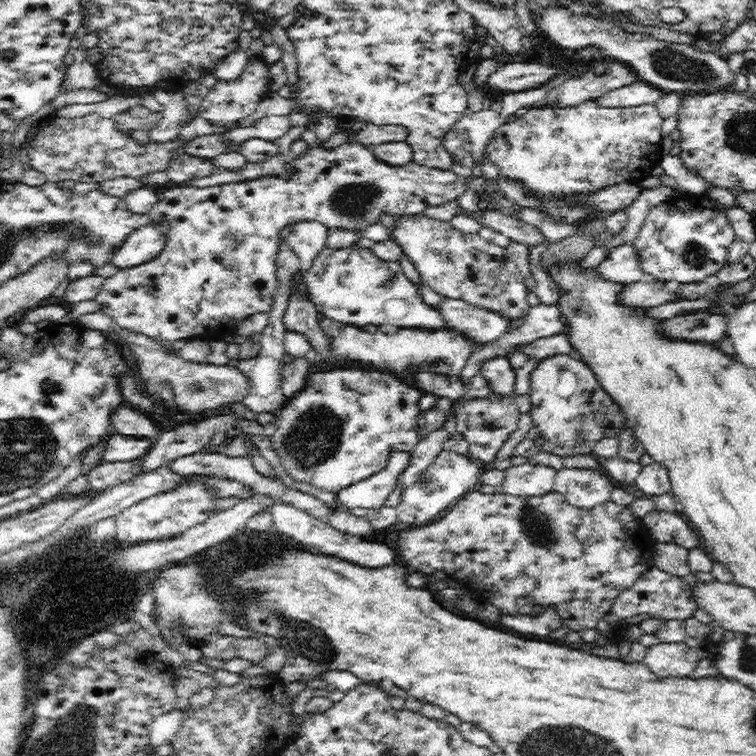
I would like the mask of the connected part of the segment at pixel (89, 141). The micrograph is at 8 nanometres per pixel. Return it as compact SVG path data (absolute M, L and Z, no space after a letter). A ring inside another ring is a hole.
M98 113L76 118L52 115L50 124L44 126L37 135L28 135L26 142L31 168L43 172L52 182L70 180L77 183L102 183L119 176L138 179L149 172L165 170L177 147L173 141L138 145L117 129L113 118L103 118Z

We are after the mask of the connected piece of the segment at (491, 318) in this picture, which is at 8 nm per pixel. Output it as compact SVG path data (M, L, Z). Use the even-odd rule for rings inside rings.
M444 297L435 309L446 327L468 335L477 343L498 340L509 325L508 320L497 312L459 298Z

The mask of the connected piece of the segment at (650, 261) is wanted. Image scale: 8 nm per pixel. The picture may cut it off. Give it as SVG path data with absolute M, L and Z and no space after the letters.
M689 194L676 202L664 202L654 206L645 218L639 235L633 241L640 266L650 274L653 280L700 283L708 276L715 274L728 261L729 246L736 237L731 230L724 206L710 199L707 194Z

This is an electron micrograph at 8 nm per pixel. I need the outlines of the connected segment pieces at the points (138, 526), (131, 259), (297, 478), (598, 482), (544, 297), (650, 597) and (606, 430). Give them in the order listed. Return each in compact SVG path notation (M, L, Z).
M198 485L146 498L144 502L130 506L122 514L116 516L115 539L126 542L126 544L136 544L148 540L164 540L174 537L179 532L208 520L216 512L212 506L213 500L214 496Z
M150 223L148 226L134 230L111 252L108 262L119 270L140 266L161 253L165 244L164 238L164 230Z
M334 369L331 371L322 371L315 374L311 374L307 379L307 386L298 391L293 396L288 399L288 402L281 408L281 410L275 413L275 419L272 421L274 423L274 434L268 438L270 442L270 450L278 456L278 460L284 468L286 476L292 480L292 482L298 482L298 484L308 484L316 490L323 490L328 492L328 494L340 494L344 490L351 488L352 486L358 485L364 480L369 480L373 478L378 472L381 472L386 468L388 460L395 453L414 453L417 447L420 445L420 416L424 413L422 408L420 408L420 402L422 398L426 396L428 392L416 388L410 387L406 384L400 382L394 374L390 372L371 370L364 371L362 369Z
M566 468L557 472L554 490L568 504L591 508L610 502L613 482L605 472Z
M547 246L530 247L532 248L532 270L530 271L535 278L535 288L533 290L542 303L558 304L570 292L570 289L566 291L564 285L552 273L548 273L544 268L536 266L536 262L540 262L541 254Z
M652 566L634 586L620 594L611 607L611 612L600 619L597 629L600 632L612 630L615 634L615 631L619 629L619 626L616 625L618 620L640 616L640 614L648 614L649 618L658 618L663 621L685 621L694 618L696 612L698 612L698 605L693 601L690 585L687 585L681 576Z
M554 356L542 360L531 374L531 390L528 393L532 402L530 415L534 430L528 434L528 440L518 444L513 456L532 456L539 452L548 452L561 457L592 455L593 447L604 438L618 437L619 433L628 426L623 407L615 401L610 393L602 386L598 373L592 365L580 358Z

